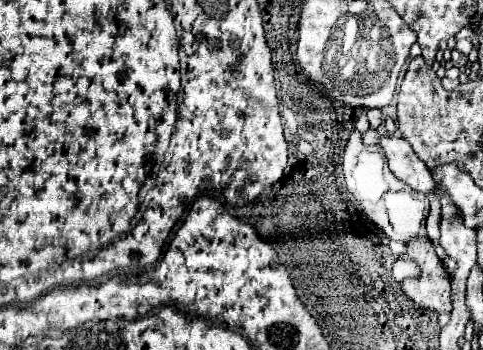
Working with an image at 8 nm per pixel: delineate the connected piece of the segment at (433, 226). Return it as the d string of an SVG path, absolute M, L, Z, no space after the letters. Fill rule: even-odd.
M435 189L435 193L427 193L431 201L431 213L427 217L427 237L439 239L439 221L441 221L441 193Z

